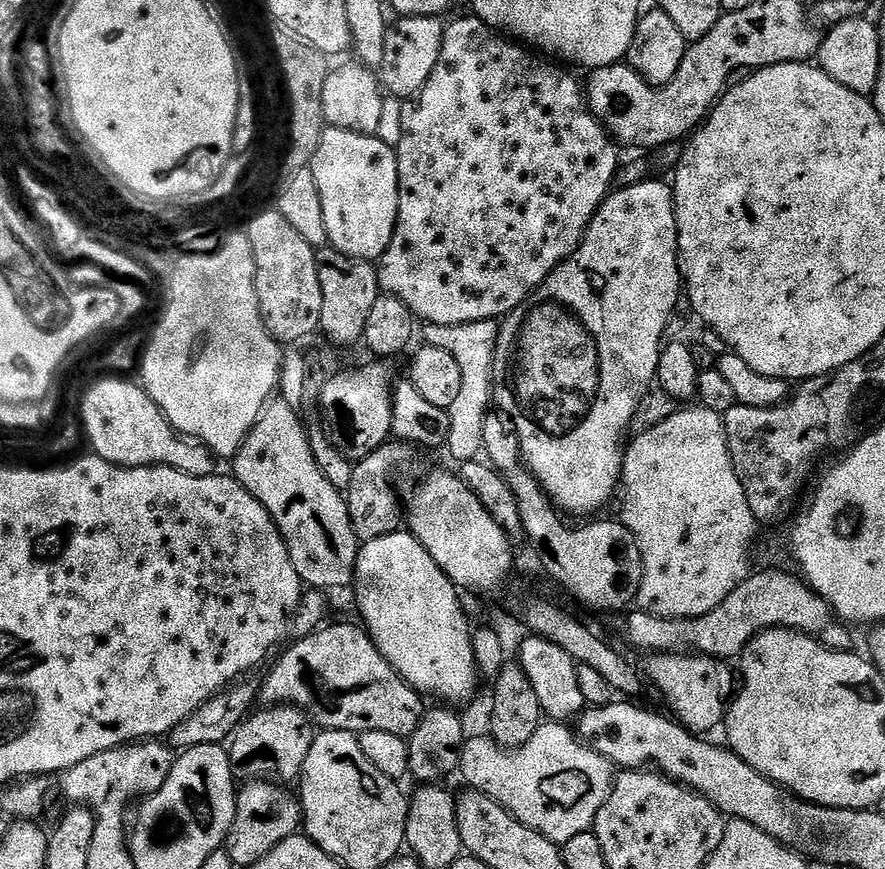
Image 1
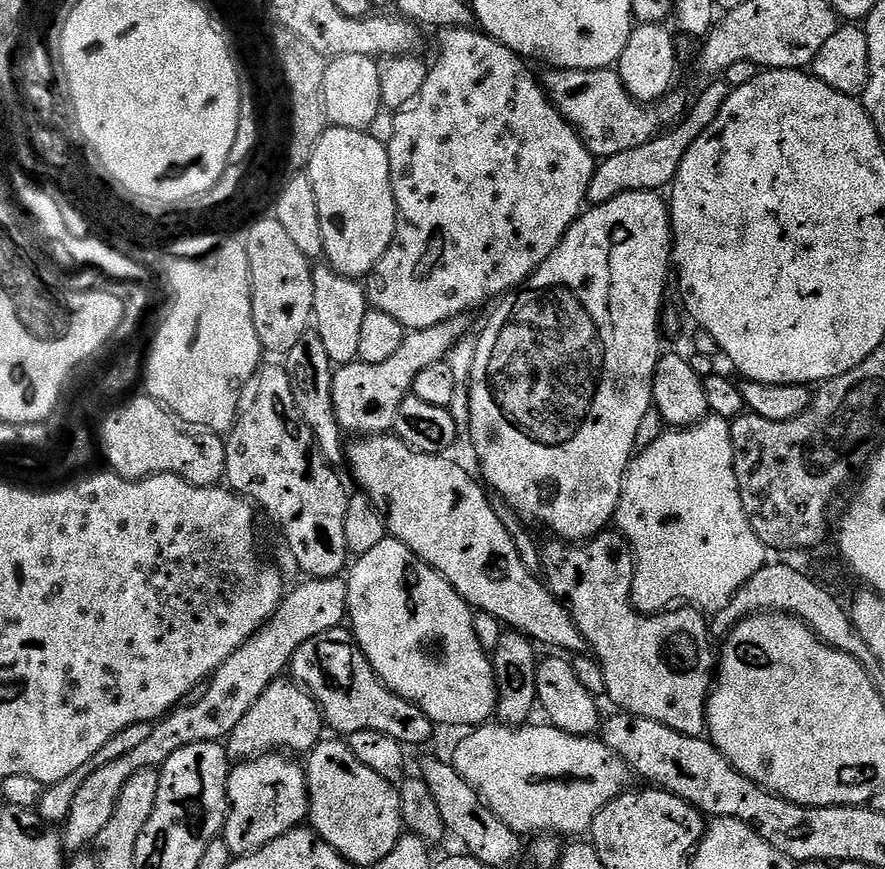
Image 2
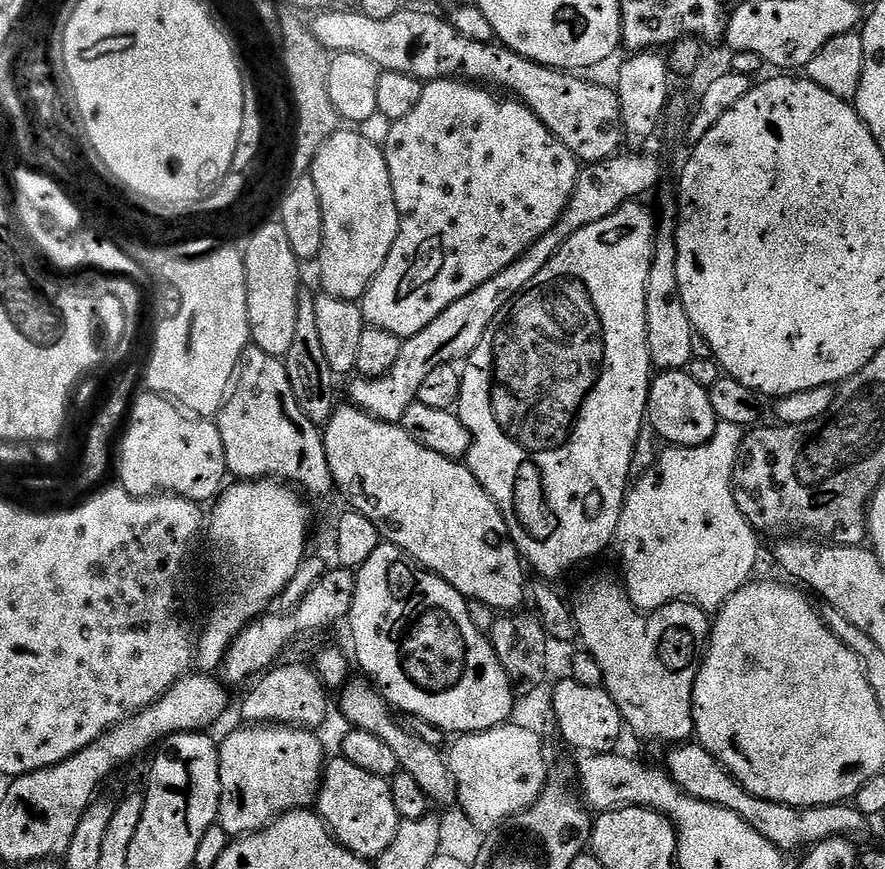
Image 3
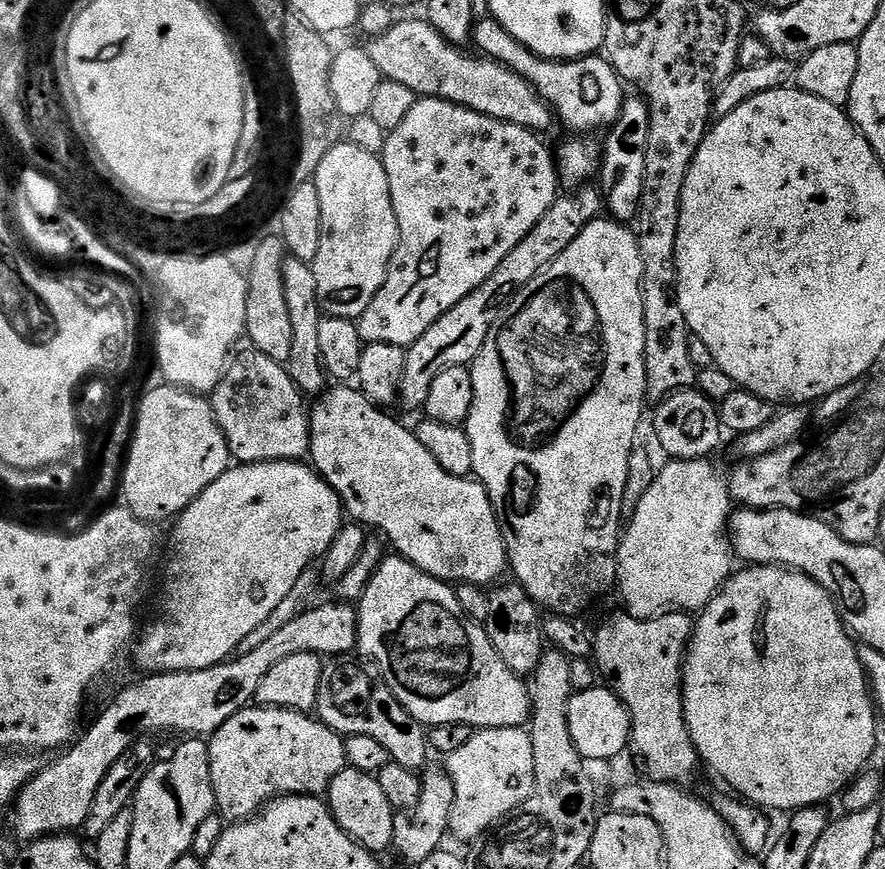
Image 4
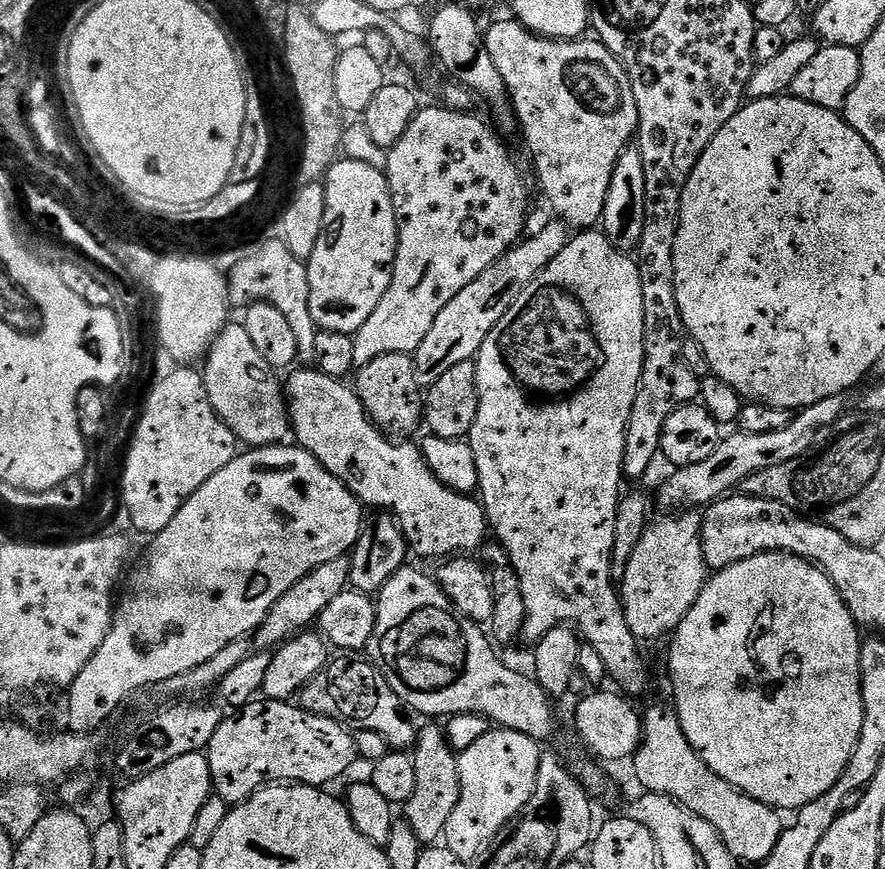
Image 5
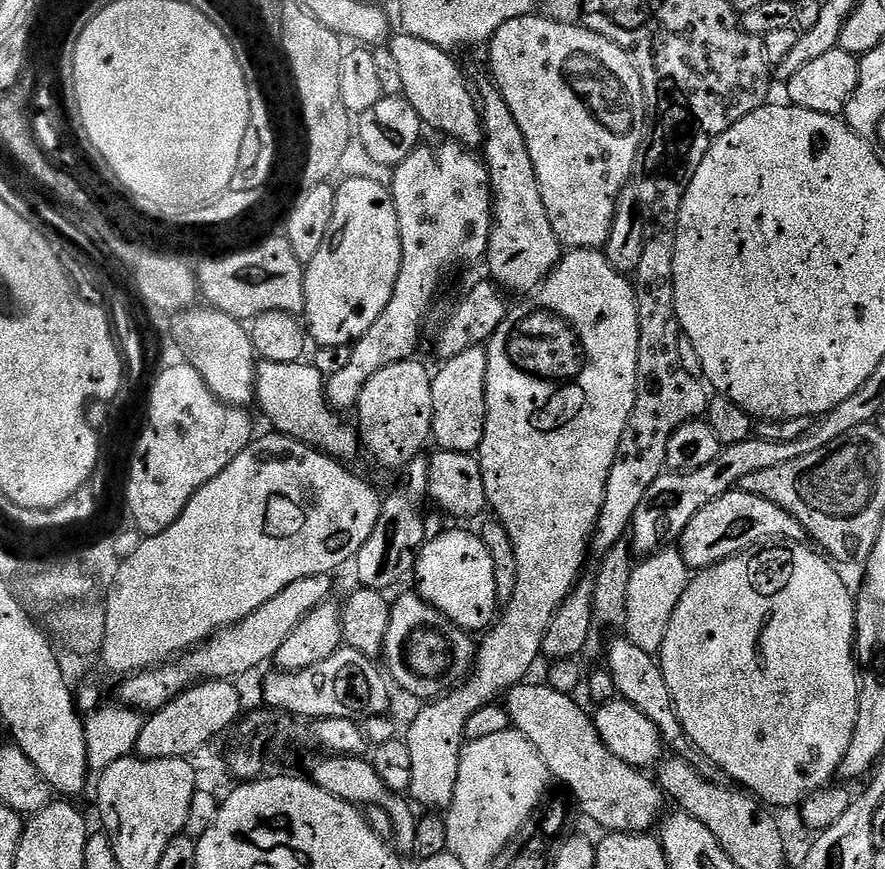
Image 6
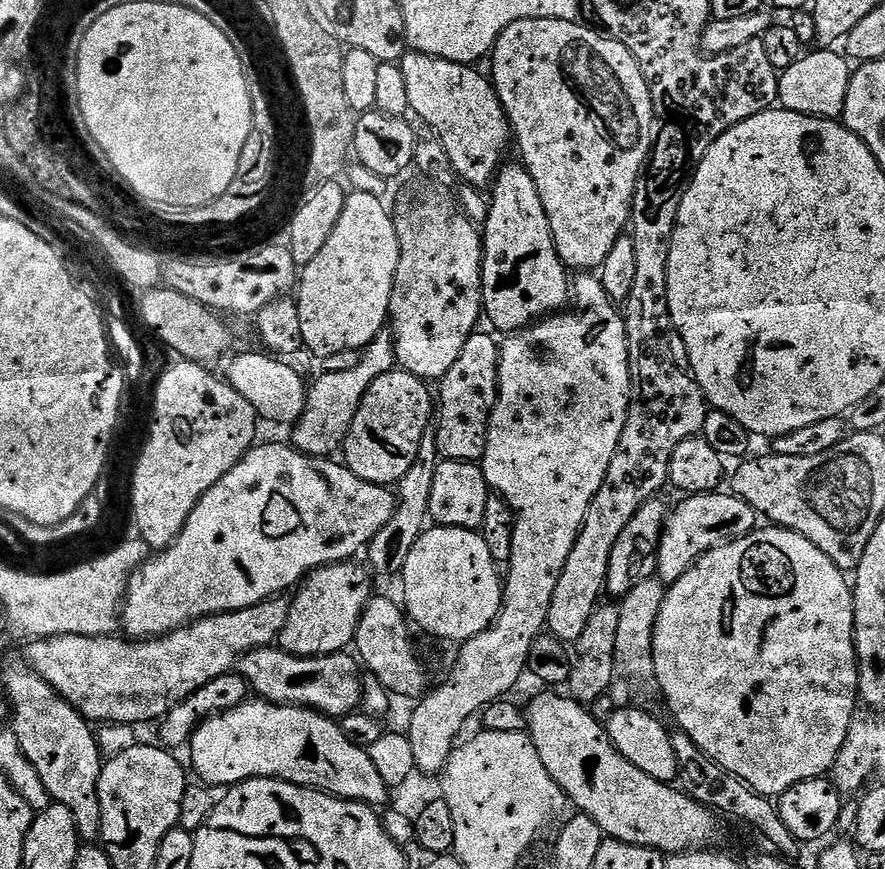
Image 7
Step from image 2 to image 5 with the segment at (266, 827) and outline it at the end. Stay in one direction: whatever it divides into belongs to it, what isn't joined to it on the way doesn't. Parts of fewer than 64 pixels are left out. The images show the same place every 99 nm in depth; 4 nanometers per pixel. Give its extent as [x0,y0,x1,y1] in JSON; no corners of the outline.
[206,698,358,806]

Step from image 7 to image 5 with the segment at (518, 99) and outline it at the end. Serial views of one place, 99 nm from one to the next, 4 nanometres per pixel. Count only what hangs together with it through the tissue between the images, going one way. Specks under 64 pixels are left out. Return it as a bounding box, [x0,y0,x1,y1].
[484,18,640,230]

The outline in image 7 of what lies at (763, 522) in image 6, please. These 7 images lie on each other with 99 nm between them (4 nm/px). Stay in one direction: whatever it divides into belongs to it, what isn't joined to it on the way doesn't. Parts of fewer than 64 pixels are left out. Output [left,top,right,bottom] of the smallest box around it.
[656,490,758,586]

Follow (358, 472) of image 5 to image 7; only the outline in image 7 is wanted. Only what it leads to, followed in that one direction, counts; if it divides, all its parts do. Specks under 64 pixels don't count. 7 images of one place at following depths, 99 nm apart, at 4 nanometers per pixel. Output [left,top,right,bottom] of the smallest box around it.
[226,351,309,425]

